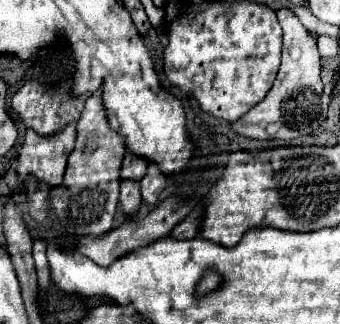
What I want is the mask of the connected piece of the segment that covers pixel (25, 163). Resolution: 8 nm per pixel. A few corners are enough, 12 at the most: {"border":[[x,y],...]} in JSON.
{"border":[[76,124],[56,136],[28,130],[18,176],[60,186],[74,148]]}

